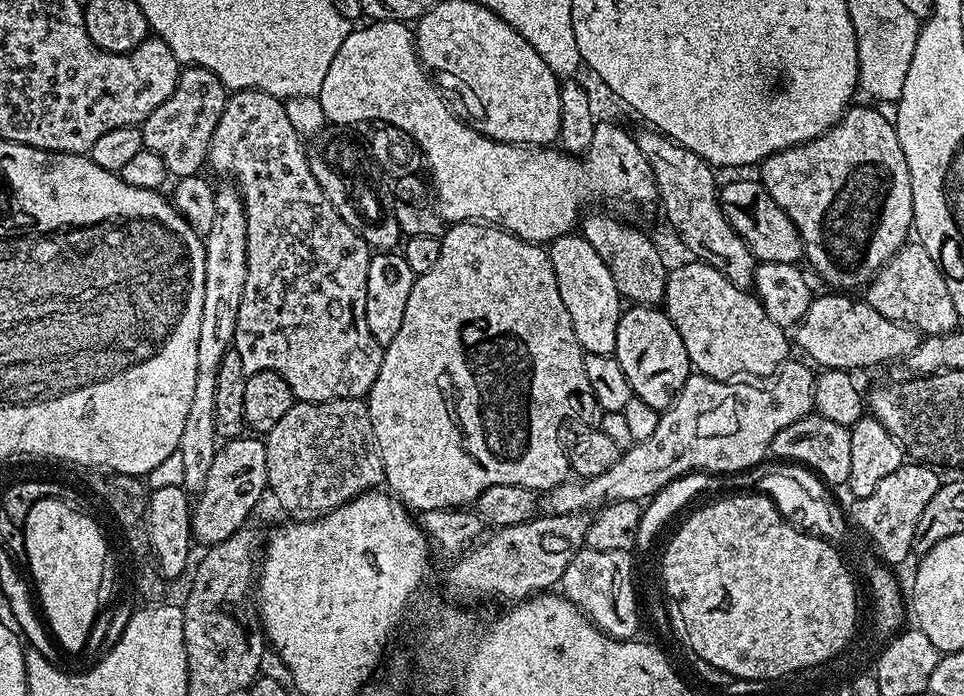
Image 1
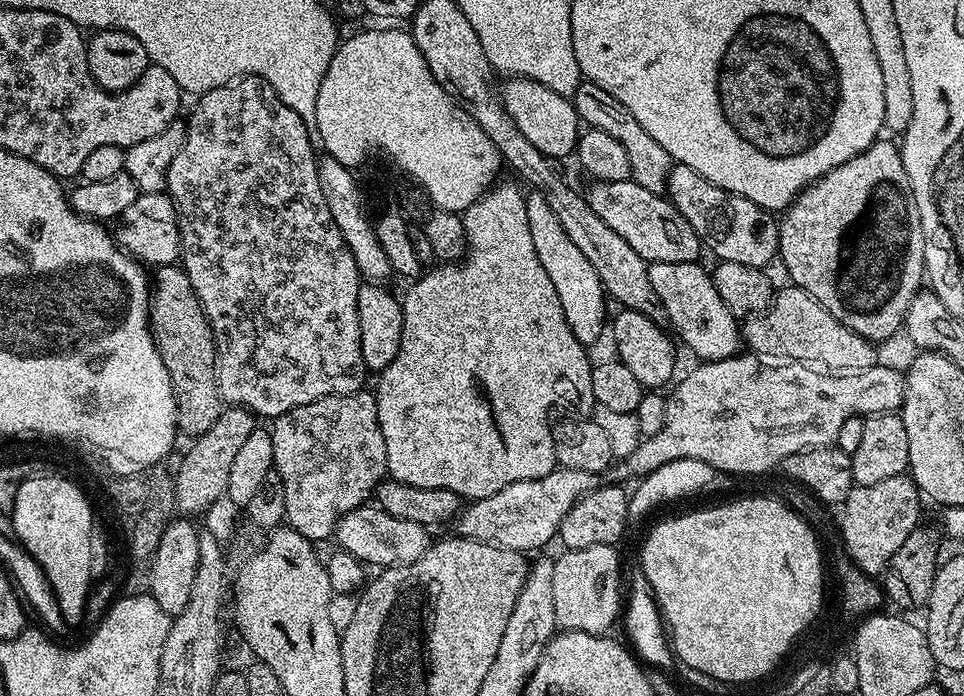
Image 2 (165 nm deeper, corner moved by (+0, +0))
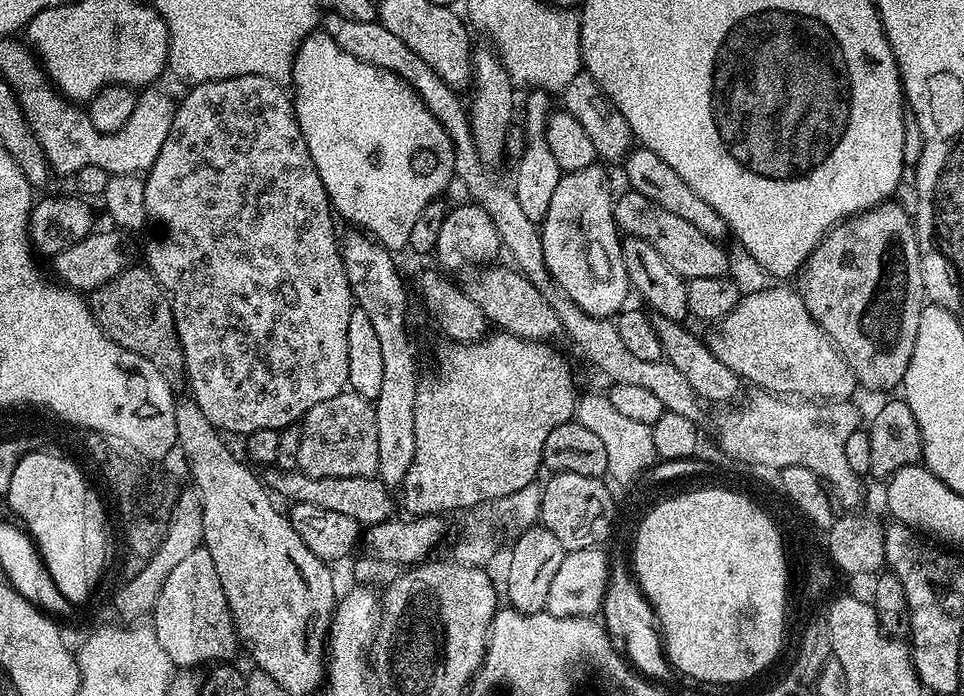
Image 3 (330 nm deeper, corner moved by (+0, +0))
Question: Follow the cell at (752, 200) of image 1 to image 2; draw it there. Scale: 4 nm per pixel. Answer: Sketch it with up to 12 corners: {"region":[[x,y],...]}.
{"region":[[675,163],[666,194],[717,261],[777,259],[773,213]]}

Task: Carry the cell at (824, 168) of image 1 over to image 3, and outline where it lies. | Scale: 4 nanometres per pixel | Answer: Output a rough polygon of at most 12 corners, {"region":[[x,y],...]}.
{"region":[[876,204],[798,273],[857,385],[904,383],[926,307],[913,217]]}

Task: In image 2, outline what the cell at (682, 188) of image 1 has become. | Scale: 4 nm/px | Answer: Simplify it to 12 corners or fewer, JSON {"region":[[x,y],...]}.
{"region":[[583,81],[585,125],[623,146],[633,183],[663,193],[674,164],[632,114]]}

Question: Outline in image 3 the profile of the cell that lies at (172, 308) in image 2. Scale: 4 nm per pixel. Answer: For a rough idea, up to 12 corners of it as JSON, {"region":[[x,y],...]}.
{"region":[[125,267],[90,296],[96,324],[173,386],[186,380],[168,294]]}

